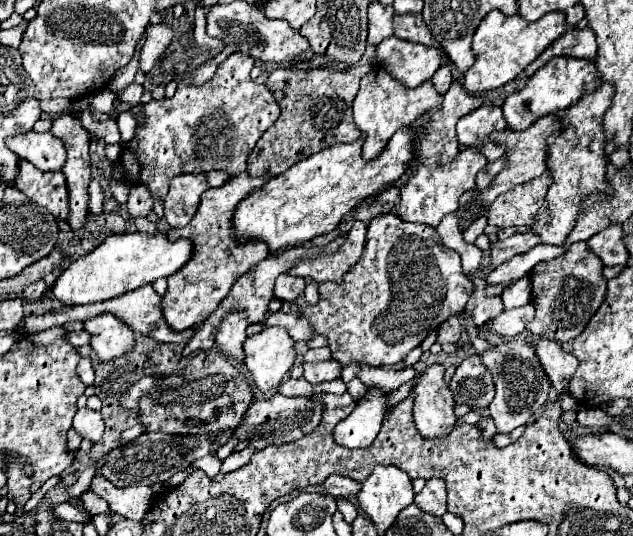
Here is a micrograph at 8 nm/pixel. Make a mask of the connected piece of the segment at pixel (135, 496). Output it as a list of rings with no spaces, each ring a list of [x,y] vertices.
[[[94,476],[92,492],[104,498],[114,514],[120,514],[122,518],[130,520],[140,520],[154,504],[154,494],[150,486],[118,488],[112,482],[104,480],[102,476]]]

